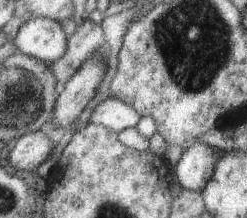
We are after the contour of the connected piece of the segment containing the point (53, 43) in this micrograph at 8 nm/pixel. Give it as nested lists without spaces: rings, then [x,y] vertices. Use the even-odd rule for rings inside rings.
[[[40,16],[26,22],[16,38],[24,53],[49,62],[60,61],[69,48],[69,37],[60,21]]]

